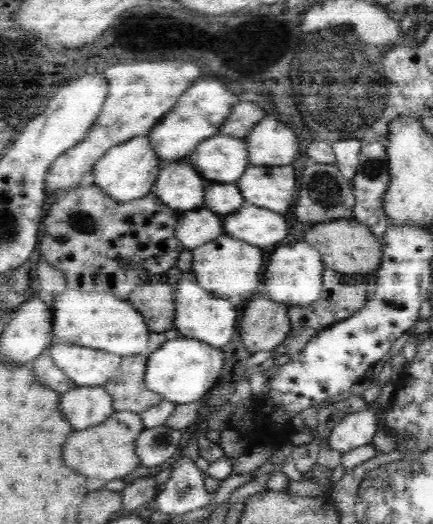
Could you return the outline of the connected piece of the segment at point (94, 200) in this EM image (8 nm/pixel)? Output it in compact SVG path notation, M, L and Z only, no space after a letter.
M89 180L68 189L51 205L40 223L39 251L64 273L67 288L109 292L125 300L137 285L177 266L183 251L176 236L182 214L161 202L153 191L145 198L119 203Z

